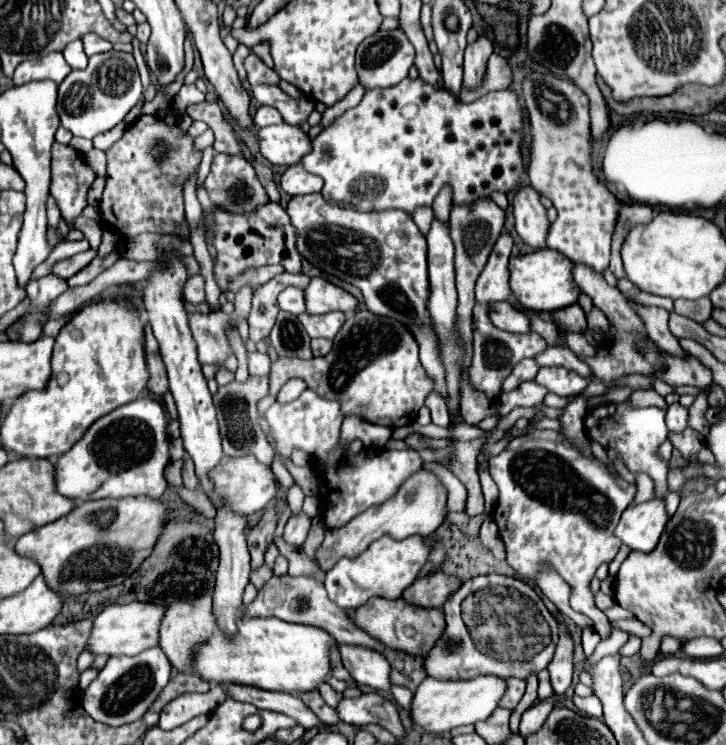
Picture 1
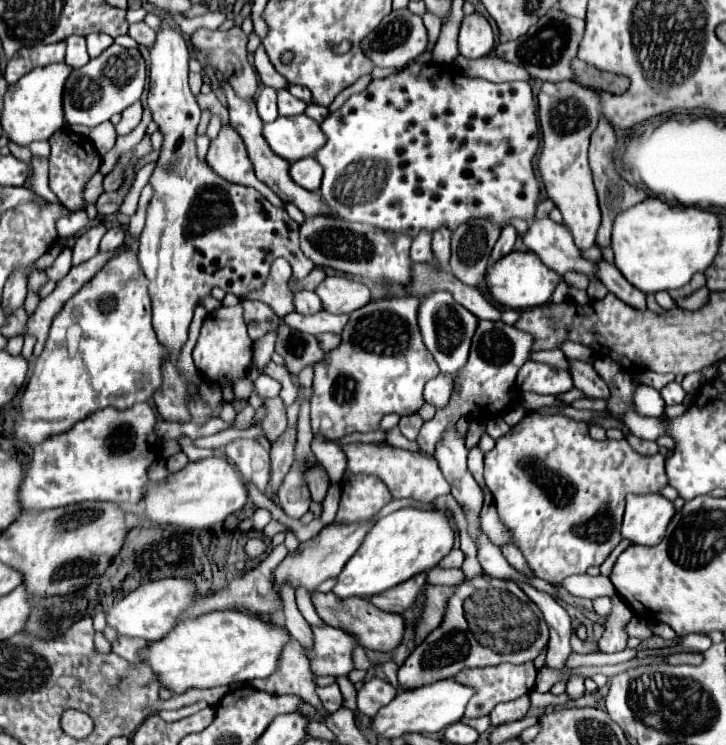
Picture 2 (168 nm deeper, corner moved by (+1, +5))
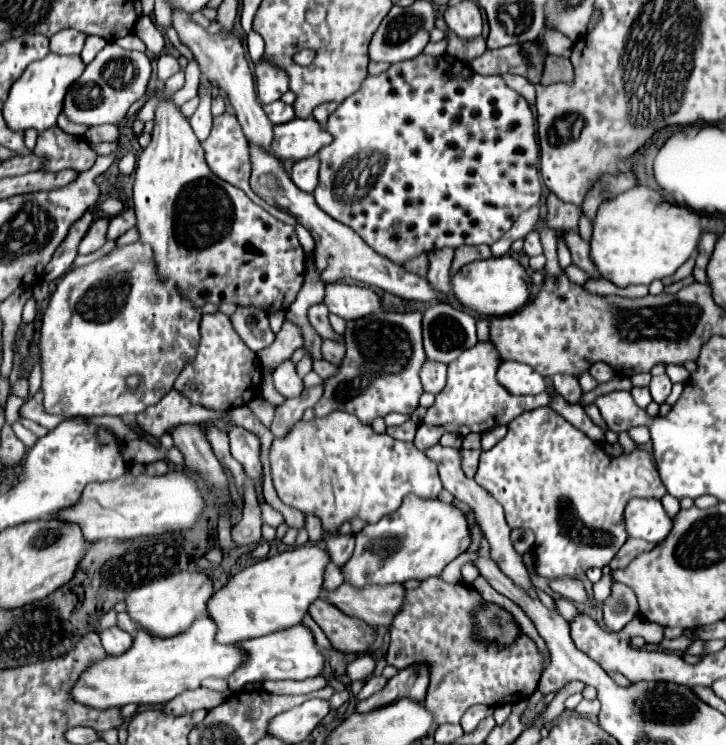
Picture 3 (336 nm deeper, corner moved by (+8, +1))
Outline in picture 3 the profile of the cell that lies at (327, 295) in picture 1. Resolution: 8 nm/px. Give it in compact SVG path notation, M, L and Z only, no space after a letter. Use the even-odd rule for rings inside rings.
M334 282L326 284L324 304L332 314L344 320L356 320L372 314L380 306L380 298L366 286Z

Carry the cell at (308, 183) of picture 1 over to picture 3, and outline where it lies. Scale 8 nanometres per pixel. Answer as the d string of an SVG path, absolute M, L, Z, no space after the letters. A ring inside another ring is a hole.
M318 156L312 158L304 158L292 164L290 168L290 180L304 192L314 192L316 184L318 184Z

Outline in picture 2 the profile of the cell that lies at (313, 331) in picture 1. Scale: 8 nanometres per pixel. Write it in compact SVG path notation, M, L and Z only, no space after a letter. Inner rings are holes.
M325 310L315 316L303 316L299 312L291 312L291 314L283 316L283 324L287 324L293 330L307 332L307 334L323 334L323 332L341 334L347 320L349 320L347 314L331 314Z

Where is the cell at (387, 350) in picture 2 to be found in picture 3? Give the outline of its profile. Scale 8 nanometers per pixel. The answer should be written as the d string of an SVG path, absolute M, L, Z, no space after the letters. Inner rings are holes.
M378 308L376 314L348 320L344 342L346 356L338 366L338 372L324 380L324 394L314 406L316 418L342 410L370 426L374 418L390 412L412 414L418 408L418 400L424 392L420 368L426 362L421 312L386 312Z

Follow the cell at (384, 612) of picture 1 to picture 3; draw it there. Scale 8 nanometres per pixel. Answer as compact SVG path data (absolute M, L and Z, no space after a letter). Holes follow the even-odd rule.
M314 600L310 604L312 620L324 630L332 646L340 652L368 652L368 648L376 640L376 630L362 620L350 618L348 614L340 612L334 604L330 606L328 600Z

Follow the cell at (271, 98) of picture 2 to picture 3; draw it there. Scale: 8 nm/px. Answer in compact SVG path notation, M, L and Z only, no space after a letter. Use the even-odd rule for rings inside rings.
M262 58L262 62L256 66L256 92L258 92L260 104L266 106L266 104L272 104L274 100L280 100L280 96L286 90L288 90L288 78L284 76L284 72L280 72L278 68L272 68Z

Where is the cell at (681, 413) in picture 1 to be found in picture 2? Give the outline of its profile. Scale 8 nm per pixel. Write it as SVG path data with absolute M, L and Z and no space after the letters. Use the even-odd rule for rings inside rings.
M669 382L667 386L661 388L661 396L665 400L665 404L681 404L685 398L685 392L681 388L681 384L677 382Z

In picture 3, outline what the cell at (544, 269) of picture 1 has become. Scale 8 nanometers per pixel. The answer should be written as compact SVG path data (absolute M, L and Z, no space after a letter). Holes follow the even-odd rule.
M502 256L502 258L488 258L488 260L478 260L462 268L452 278L454 294L456 298L468 306L470 310L482 314L482 316L506 316L512 312L518 312L528 300L532 292L532 278L524 270L524 266L514 260L512 256Z

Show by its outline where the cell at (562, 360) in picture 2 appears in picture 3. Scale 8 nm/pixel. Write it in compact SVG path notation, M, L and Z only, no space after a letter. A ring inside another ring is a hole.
M554 376L554 378L552 378L552 384L554 384L554 390L556 390L560 396L564 396L566 402L578 404L580 394L582 394L582 388L580 388L576 376Z

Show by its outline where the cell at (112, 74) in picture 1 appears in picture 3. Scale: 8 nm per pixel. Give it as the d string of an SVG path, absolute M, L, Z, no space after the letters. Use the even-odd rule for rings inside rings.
M110 42L86 66L84 74L68 88L64 98L64 114L68 116L68 120L74 120L74 124L84 124L84 126L118 124L126 116L128 108L144 96L150 74L152 66L144 52L124 50L114 42Z

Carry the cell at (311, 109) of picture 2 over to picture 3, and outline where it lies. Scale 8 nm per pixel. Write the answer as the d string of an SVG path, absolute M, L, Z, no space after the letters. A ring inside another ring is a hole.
M322 104L322 106L318 106L318 108L312 112L314 120L318 120L318 122L324 126L326 120L328 120L328 116L336 110L336 106L338 106L338 104Z

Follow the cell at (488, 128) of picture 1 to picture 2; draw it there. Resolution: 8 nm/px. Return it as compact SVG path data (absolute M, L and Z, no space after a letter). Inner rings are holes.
M411 64L405 70L391 74L389 78L373 80L363 92L353 94L339 110L331 112L325 122L321 124L321 130L327 136L327 144L317 150L315 160L323 166L323 182L321 182L321 196L327 202L327 206L343 220L349 222L361 222L369 224L379 230L389 230L397 234L405 234L409 238L415 238L421 230L435 232L441 226L455 230L457 226L469 222L471 218L487 218L499 228L507 226L513 218L527 220L535 216L539 194L541 194L541 182L535 176L533 170L533 160L539 150L539 122L535 120L535 100L531 86L527 82L505 82L505 84L495 84L483 78L467 78L459 66L455 64Z

